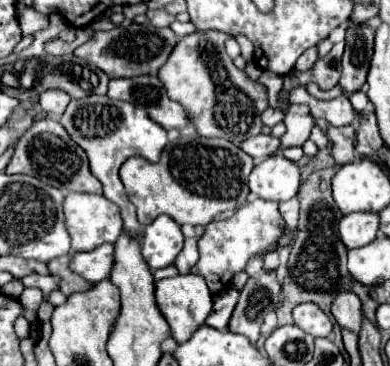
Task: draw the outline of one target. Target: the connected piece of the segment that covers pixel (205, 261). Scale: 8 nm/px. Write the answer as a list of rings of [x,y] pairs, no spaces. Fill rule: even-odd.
[[[268,200],[248,202],[244,208],[236,210],[230,218],[214,220],[206,226],[204,236],[198,240],[200,260],[192,266],[190,272],[200,274],[206,280],[210,292],[218,294],[220,290],[230,286],[230,280],[234,274],[244,270],[250,256],[266,250],[272,242],[278,240],[282,226],[284,226],[284,220],[278,212],[276,202],[268,202]]]

